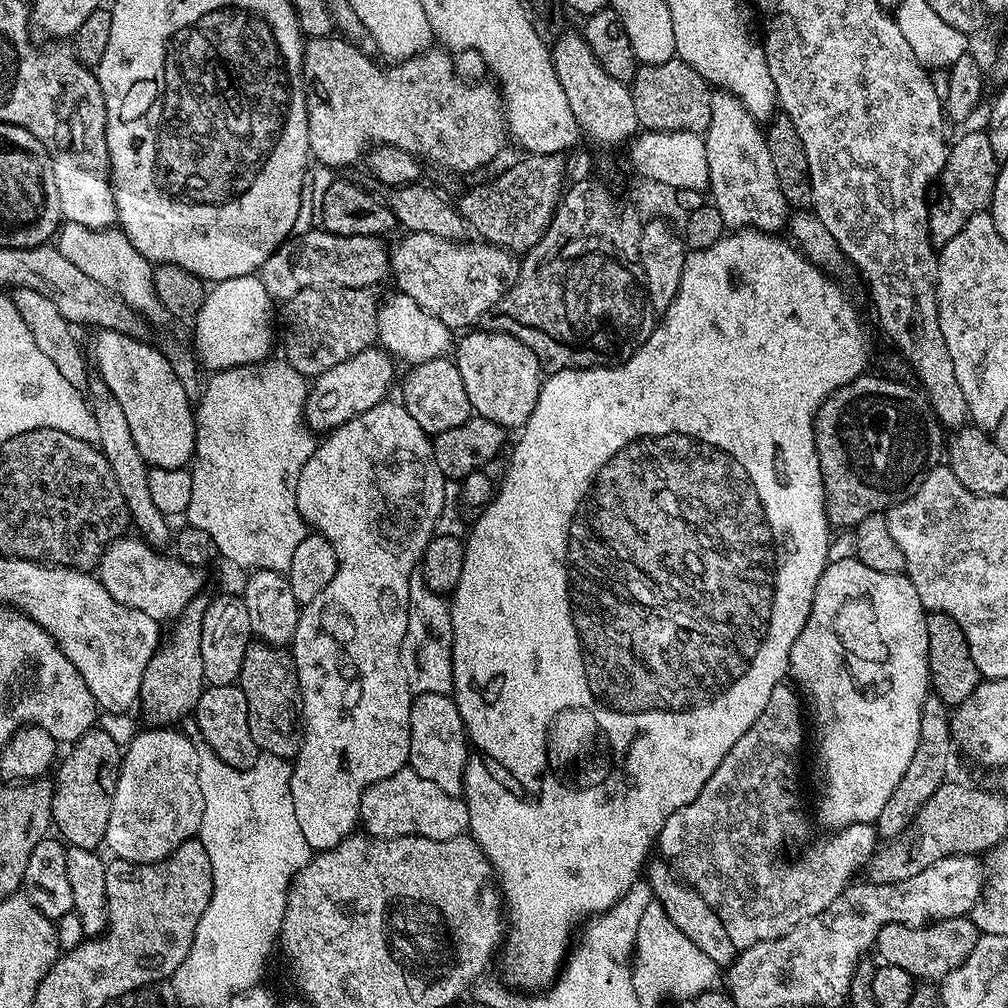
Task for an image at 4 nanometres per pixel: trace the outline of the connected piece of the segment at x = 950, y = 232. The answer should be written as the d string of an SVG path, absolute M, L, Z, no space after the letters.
M987 131L968 132L955 145L948 149L948 157L944 169L940 171L938 189L940 201L935 201L934 207L928 213L928 233L933 245L942 246L974 218L974 214L988 212L992 207L992 195L996 185L998 161L993 148L990 147L990 138Z

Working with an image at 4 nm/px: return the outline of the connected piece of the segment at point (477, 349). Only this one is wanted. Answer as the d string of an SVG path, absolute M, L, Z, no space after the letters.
M468 330L463 333L464 336L455 341L454 359L458 366L458 374L462 374L462 382L466 382L466 398L470 398L470 406L473 413L482 418L490 418L490 422L498 422L498 426L502 426L505 430L523 429L524 424L530 418L530 414L534 414L534 406L538 406L538 398L540 397L540 385L542 383L542 365L540 359L534 354L534 350L530 350L530 346L526 346L518 338L514 338L509 332L497 332L495 330L483 330L484 332L472 332L476 330Z

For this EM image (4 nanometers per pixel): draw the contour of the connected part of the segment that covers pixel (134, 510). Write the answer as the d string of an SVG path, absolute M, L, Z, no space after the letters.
M99 378L89 379L86 389L90 397L90 407L94 414L94 422L98 422L98 447L104 453L106 462L110 462L110 470L114 470L114 478L118 478L118 488L122 490L122 498L126 498L126 506L131 523L138 533L139 539L151 548L164 550L173 539L173 529L168 529L169 517L154 506L150 498L150 465L138 454L138 446L134 446L134 438L130 434L130 422L126 422L126 414L122 406L118 406L118 398L110 394L106 382Z

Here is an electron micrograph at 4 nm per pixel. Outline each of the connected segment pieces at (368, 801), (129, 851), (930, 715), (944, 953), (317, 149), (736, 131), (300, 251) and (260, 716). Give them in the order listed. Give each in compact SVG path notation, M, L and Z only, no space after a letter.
M407 766L398 770L398 774L390 774L390 778L371 784L360 799L360 824L369 836L421 836L445 840L465 835L469 822L468 807L461 797L446 794L446 790L434 786L434 782Z
M152 726L123 749L120 777L111 789L110 822L104 844L117 860L152 864L164 860L182 842L199 837L202 826L202 786L198 786L197 741L172 726Z
M930 694L922 706L922 726L918 730L918 750L914 750L914 758L910 758L910 766L906 766L906 774L902 774L902 782L894 786L894 794L882 806L882 814L874 821L877 833L885 841L896 839L910 826L912 819L926 806L926 798L938 790L949 779L948 755L954 752L952 738L952 721L949 705L944 704L935 694Z
M968 916L937 920L923 926L891 924L882 926L882 930L878 930L874 952L875 955L881 956L879 959L883 963L902 966L902 970L906 970L917 981L939 982L946 974L950 974L950 970L962 966L962 962L970 958L970 950L974 950L981 935L976 923Z
M339 35L317 36L309 39L304 45L304 82L308 93L308 150L313 161L325 164L328 168L344 168L347 164L356 164L360 159L369 155L370 149L378 144L389 144L398 146L402 150L409 152L411 156L419 158L421 161L429 160L432 164L437 164L440 168L449 168L452 172L476 172L479 168L484 168L500 151L504 148L504 143L509 143L508 125L504 118L504 101L502 92L495 83L480 84L477 88L471 88L464 84L462 77L456 73L456 68L452 65L449 53L443 47L432 46L427 50L419 52L417 56L411 56L410 59L397 63L395 66L388 66L383 72L375 63L373 57L362 54L349 42Z
M716 90L710 98L708 129L702 135L710 166L707 191L718 214L722 214L725 229L755 228L769 234L779 233L779 228L789 223L790 205L778 186L778 174L774 174L765 129L733 92Z
M317 230L317 232L304 232L299 236L299 234L293 235L291 238L284 241L279 248L276 249L274 254L270 254L270 258L258 269L258 275L260 281L266 286L266 290L272 295L273 301L283 302L294 298L294 294L298 294L302 290L310 290L311 288L372 288L376 286L383 276L387 277L390 272L390 252L386 247L384 249L385 241L383 239L374 236L339 236L333 232L326 232L323 230Z
M253 642L248 645L246 658L242 662L242 670L238 681L240 688L246 694L248 717L250 718L250 734L254 734L254 742L260 747L261 753L277 756L291 761L300 752L304 741L304 707L296 667L292 661L291 651L287 647Z

